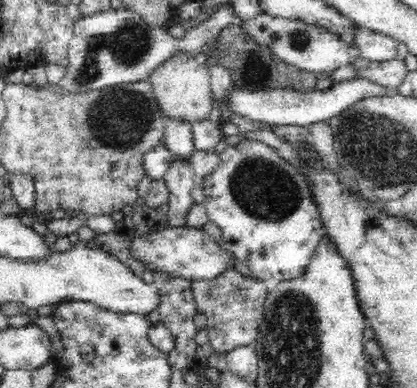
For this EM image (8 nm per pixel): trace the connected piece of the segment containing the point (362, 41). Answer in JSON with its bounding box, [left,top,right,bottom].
[356,29,398,62]

